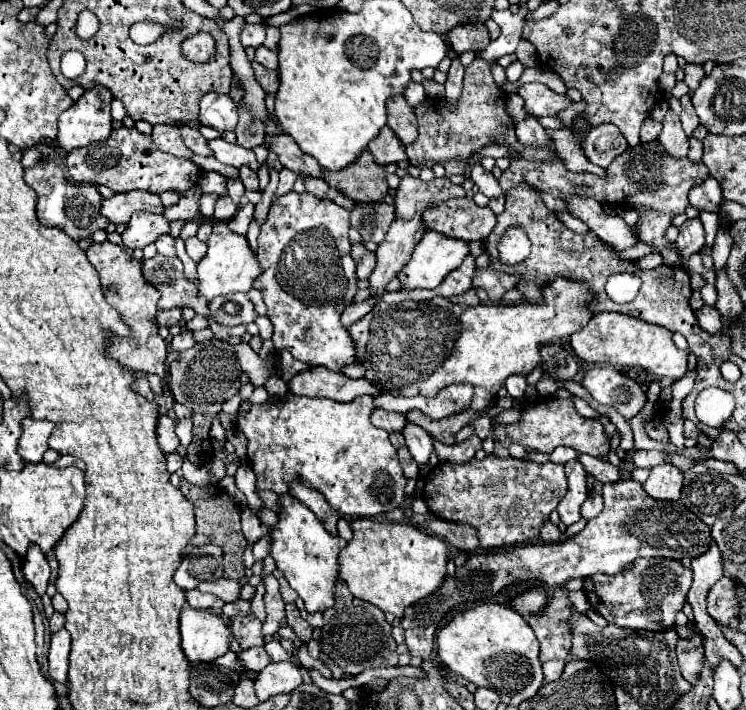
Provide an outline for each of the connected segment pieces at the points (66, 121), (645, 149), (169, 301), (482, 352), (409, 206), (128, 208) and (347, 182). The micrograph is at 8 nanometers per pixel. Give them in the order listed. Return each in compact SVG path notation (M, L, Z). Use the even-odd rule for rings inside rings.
M98 86L86 90L78 102L74 102L68 112L60 114L58 120L58 146L66 152L76 148L84 148L96 140L108 140L112 132L112 116L110 116L112 94Z
M642 142L642 144L638 144L638 146L634 146L634 148L626 148L620 156L616 156L616 160L606 168L606 176L596 176L596 174L590 174L590 172L572 172L572 170L568 170L568 172L564 172L564 180L568 180L568 188L572 188L572 194L574 194L574 190L580 190L580 192L584 192L584 186L594 186L586 196L590 196L590 198L594 198L596 202L600 202L600 204L604 204L604 202L626 202L628 206L632 206L632 208L636 208L638 210L638 222L636 222L636 232L638 232L638 238L640 238L640 242L644 242L644 244L648 244L648 246L652 246L654 248L654 252L658 252L662 258L664 258L664 262L662 264L666 264L666 266L678 266L680 264L680 256L678 256L678 252L676 250L672 250L672 242L666 238L666 230L670 228L670 224L672 224L672 218L676 216L676 214L684 214L686 212L686 208L688 208L688 190L692 188L692 186L698 186L698 184L702 184L706 178L710 176L710 172L708 172L708 168L702 164L702 162L692 162L690 158L674 158L674 156L670 156L668 152L664 152L664 148L660 148L660 142Z
M156 254L150 260L142 260L142 276L150 286L154 286L160 292L160 310L188 306L196 310L196 314L210 318L208 302L196 298L198 286L184 278L182 262L178 258L166 258L162 254Z
M554 280L546 290L542 304L478 304L474 308L470 306L458 306L452 304L446 298L434 298L432 302L402 302L398 306L390 306L386 302L378 302L368 316L352 324L348 328L348 334L354 340L356 348L356 362L366 368L366 380L370 380L374 386L382 388L384 392L392 396L426 396L434 398L442 388L450 384L470 384L474 386L474 396L470 402L472 412L480 412L478 418L474 418L468 426L474 428L474 432L480 438L486 438L490 434L490 414L484 412L498 396L498 390L504 386L504 380L510 374L530 374L540 364L538 348L544 342L556 342L558 338L572 336L588 320L592 318L592 312L586 308L586 302L590 300L590 292L586 286L578 282L568 280Z
M406 174L402 180L400 180L400 186L396 188L396 196L394 196L394 206L396 206L396 220L392 222L384 242L378 246L376 250L376 268L374 272L370 274L368 282L370 282L370 288L372 288L372 296L374 300L380 300L382 294L386 292L386 286L392 278L396 278L400 274L400 270L408 264L408 260L412 258L412 252L414 252L414 246L420 242L422 234L428 230L424 220L422 220L422 214L426 208L430 206L436 206L440 202L446 202L448 198L464 198L466 192L462 186L458 184L452 184L446 176L444 178L434 178L432 182L422 182L420 178L414 178L410 174Z
M124 192L124 194L114 194L112 198L102 200L100 214L108 218L112 224L126 224L132 216L132 212L152 212L152 214L162 214L164 206L156 194L150 192Z
M364 150L354 164L348 164L342 170L328 172L328 168L322 168L322 176L332 188L340 190L354 202L378 202L388 192L386 168L378 166L368 150Z

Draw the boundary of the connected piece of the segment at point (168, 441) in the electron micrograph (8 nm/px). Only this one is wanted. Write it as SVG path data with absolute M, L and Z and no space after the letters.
M158 416L158 426L156 426L156 440L162 452L174 452L180 444L178 436L174 434L174 420L168 416Z

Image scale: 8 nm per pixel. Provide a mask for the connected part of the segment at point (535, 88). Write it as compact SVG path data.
M524 84L518 90L518 94L526 102L526 112L534 114L538 118L542 118L542 116L556 116L558 112L562 112L568 106L574 104L568 96L556 94L554 90L550 90L544 84Z

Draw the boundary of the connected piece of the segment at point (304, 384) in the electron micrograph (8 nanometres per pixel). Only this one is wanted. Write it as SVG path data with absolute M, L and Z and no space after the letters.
M312 366L296 374L288 382L288 390L296 396L330 398L336 402L350 402L362 394L380 394L380 390L376 392L376 388L366 380L352 380L322 366Z

